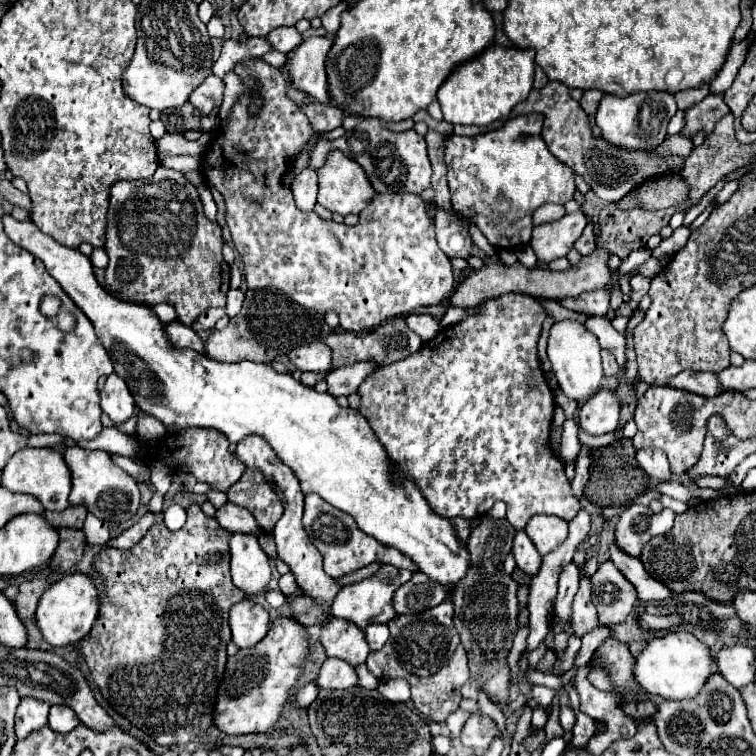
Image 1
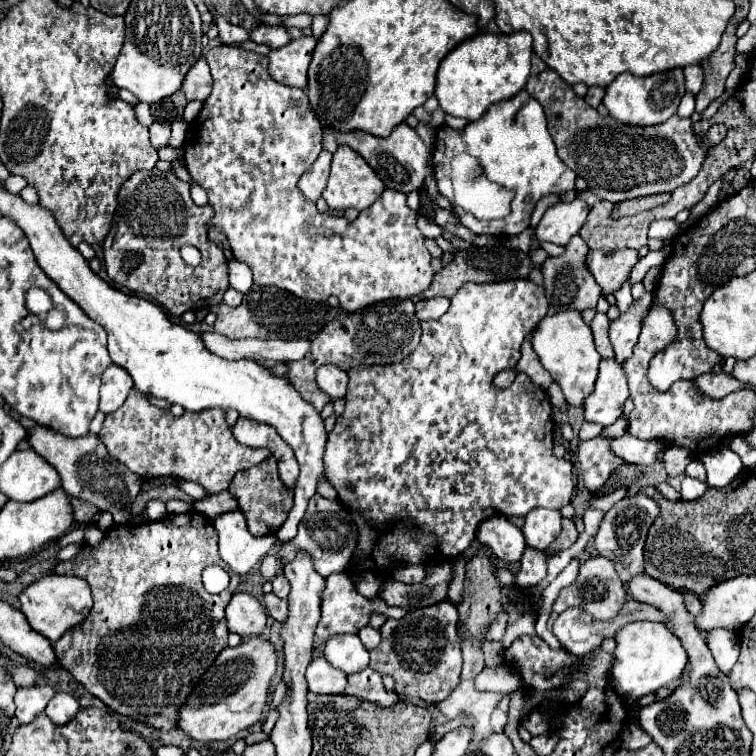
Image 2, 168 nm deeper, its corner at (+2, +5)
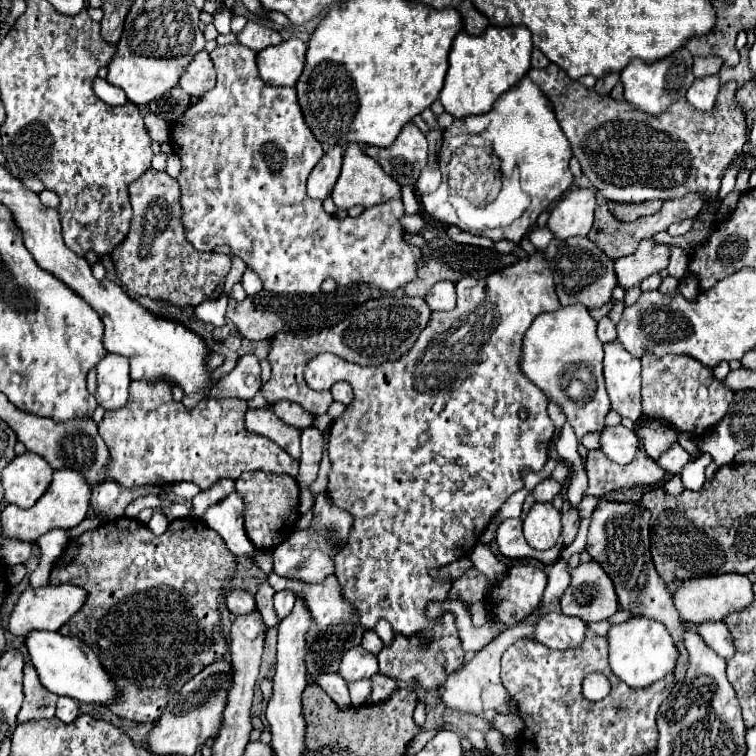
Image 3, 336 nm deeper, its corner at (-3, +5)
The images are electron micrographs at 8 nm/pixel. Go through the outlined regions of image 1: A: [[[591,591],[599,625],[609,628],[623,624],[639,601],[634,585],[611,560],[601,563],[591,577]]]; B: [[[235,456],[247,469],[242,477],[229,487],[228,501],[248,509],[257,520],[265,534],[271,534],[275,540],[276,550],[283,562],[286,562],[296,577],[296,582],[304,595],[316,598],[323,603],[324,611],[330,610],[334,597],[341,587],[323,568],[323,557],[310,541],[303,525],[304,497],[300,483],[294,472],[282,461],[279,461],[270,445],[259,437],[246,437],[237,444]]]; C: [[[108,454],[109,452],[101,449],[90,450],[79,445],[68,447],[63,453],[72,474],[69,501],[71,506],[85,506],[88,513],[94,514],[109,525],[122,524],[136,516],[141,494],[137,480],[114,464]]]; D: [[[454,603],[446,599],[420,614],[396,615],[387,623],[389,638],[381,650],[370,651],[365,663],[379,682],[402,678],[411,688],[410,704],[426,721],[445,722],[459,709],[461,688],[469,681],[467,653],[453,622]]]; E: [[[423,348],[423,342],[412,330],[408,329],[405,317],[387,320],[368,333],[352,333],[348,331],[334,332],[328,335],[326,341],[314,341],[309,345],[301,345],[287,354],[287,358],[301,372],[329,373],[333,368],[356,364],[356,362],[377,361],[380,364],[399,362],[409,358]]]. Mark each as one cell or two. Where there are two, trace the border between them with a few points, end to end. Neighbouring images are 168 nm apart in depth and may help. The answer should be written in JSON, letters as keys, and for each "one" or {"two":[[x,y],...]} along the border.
{"A":"one","B":{"two":[[247,469],[258,471],[274,490],[281,504],[281,515],[271,533]]},"C":"one","D":"one","E":{"two":[[325,341],[332,352],[333,367]]}}

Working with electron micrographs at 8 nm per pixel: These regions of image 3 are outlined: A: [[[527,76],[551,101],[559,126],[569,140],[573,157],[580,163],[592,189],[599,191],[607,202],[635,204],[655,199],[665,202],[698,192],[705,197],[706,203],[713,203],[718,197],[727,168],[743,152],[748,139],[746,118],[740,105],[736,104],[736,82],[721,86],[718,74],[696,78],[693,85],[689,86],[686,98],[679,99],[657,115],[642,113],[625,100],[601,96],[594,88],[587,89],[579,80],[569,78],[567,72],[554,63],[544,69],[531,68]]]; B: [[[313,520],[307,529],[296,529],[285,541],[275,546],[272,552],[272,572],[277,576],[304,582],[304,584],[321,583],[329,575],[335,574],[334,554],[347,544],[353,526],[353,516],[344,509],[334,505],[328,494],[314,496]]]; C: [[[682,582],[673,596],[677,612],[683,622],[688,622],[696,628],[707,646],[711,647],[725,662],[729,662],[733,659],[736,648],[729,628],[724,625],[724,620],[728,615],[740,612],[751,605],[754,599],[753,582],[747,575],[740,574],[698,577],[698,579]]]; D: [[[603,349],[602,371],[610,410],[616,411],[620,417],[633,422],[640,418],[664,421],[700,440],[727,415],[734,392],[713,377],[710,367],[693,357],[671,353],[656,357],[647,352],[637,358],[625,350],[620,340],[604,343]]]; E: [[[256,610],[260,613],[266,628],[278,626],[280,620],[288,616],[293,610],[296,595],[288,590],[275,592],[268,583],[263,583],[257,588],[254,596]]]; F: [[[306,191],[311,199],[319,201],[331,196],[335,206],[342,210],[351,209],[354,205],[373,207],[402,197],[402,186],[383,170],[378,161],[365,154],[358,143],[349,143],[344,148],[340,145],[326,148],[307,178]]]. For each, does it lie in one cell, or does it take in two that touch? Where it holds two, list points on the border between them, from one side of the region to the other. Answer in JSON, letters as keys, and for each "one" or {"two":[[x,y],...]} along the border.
{"A":{"two":[[722,86],[716,95],[715,105],[712,109],[704,111],[695,108],[686,98]]},"B":"one","C":{"two":[[723,622],[721,620],[706,620],[695,627]]},"D":{"two":[[640,358],[639,375],[641,381],[639,392],[641,417]]},"E":{"two":[[276,592],[273,596],[273,607],[279,620]]},"F":{"two":[[344,148],[341,155],[340,171],[330,191],[330,195]]}}

